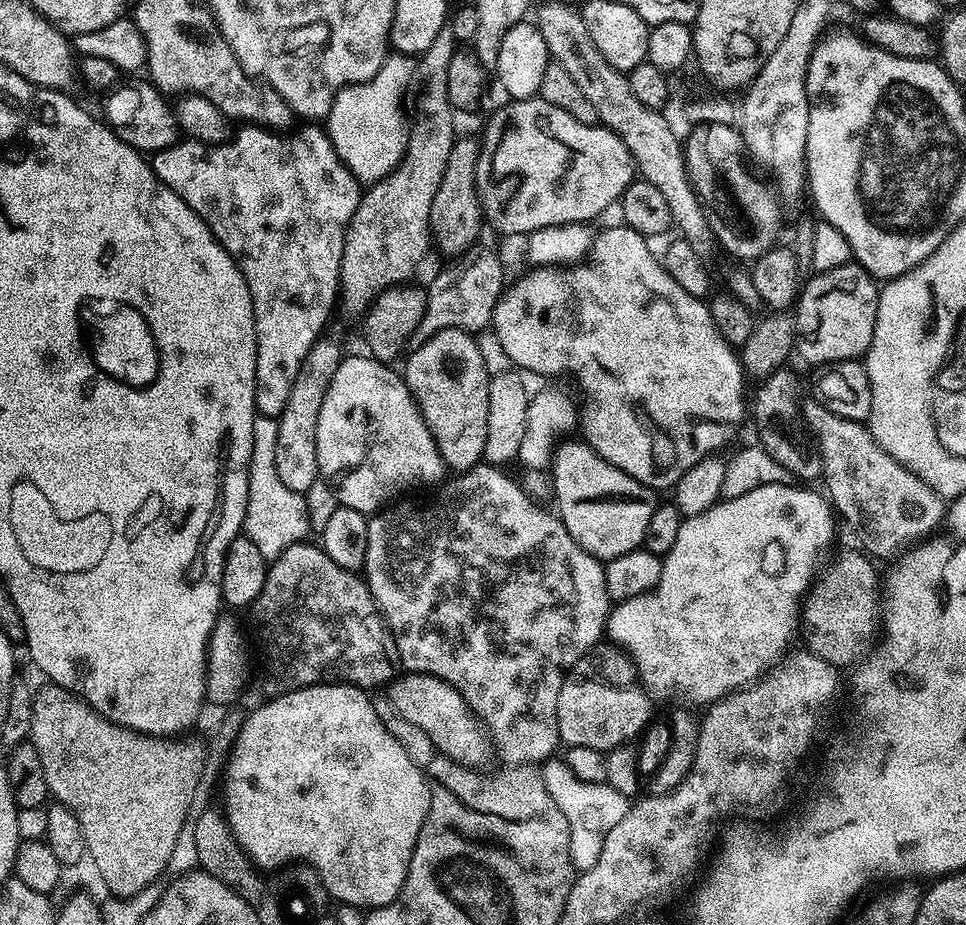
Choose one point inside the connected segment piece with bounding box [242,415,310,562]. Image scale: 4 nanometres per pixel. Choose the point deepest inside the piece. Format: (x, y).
(276, 518)

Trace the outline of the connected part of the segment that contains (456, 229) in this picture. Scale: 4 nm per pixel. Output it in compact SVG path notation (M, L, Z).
M461 135L450 150L450 159L446 161L446 174L442 174L442 186L438 186L438 194L434 194L434 202L430 206L430 230L434 240L441 244L448 252L463 254L477 243L482 225L482 209L480 195L476 189L476 171L480 157L480 140L477 137Z

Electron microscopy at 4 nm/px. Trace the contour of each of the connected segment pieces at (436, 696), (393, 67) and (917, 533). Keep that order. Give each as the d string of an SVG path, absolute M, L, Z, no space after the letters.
M404 672L395 680L396 677L386 688L387 698L394 710L398 710L402 718L414 722L414 726L420 727L430 742L434 742L439 755L450 758L463 768L483 769L483 764L494 756L494 748L484 725L472 713L462 694L458 694L454 686L442 682L442 678L421 672Z
M389 54L382 62L378 74L374 74L374 78L366 82L348 84L338 93L330 106L326 117L328 137L338 158L356 175L361 185L371 186L383 176L390 175L404 156L404 147L408 141L408 128L406 127L406 108L402 101L408 90L413 67L413 61L409 57L403 54Z
M815 402L805 403L802 411L822 458L822 484L828 487L826 495L842 520L844 515L845 522L853 524L868 539L863 551L869 557L899 557L902 550L908 548L907 544L927 541L937 531L935 528L945 523L945 497L926 486L909 468L890 458L872 437L867 423L827 412Z

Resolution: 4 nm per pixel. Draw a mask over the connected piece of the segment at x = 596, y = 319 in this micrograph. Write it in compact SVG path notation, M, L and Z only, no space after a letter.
M619 226L620 228L608 228L605 232L598 232L592 241L591 248L588 249L588 255L586 262L579 263L576 269L573 270L542 270L540 274L530 274L526 280L519 284L518 288L514 291L512 289L504 296L500 301L496 303L496 309L492 315L492 322L490 325L491 331L496 331L496 340L500 343L500 348L513 360L517 369L523 370L525 373L537 372L540 376L554 376L562 372L573 372L578 376L579 380L584 383L586 392L588 394L588 409L583 409L582 412L582 428L584 424L584 436L583 439L590 445L592 449L598 453L600 457L606 462L610 462L614 466L618 466L618 470L622 470L626 474L630 474L630 478L634 478L639 484L644 484L647 488L653 490L659 490L659 488L671 489L684 474L691 467L698 466L704 459L711 457L713 454L719 453L719 448L724 448L732 439L736 436L736 431L740 428L740 423L746 420L746 396L744 400L744 380L746 381L746 373L743 364L740 363L740 357L737 349L726 342L726 338L722 338L722 334L718 330L718 326L714 326L714 318L710 314L708 304L705 303L701 297L691 296L686 294L686 290L682 290L682 286L678 286L678 282L674 282L674 278L670 278L670 274L666 271L663 263L652 253L652 248L649 241L642 234L638 234L632 228L627 226Z

